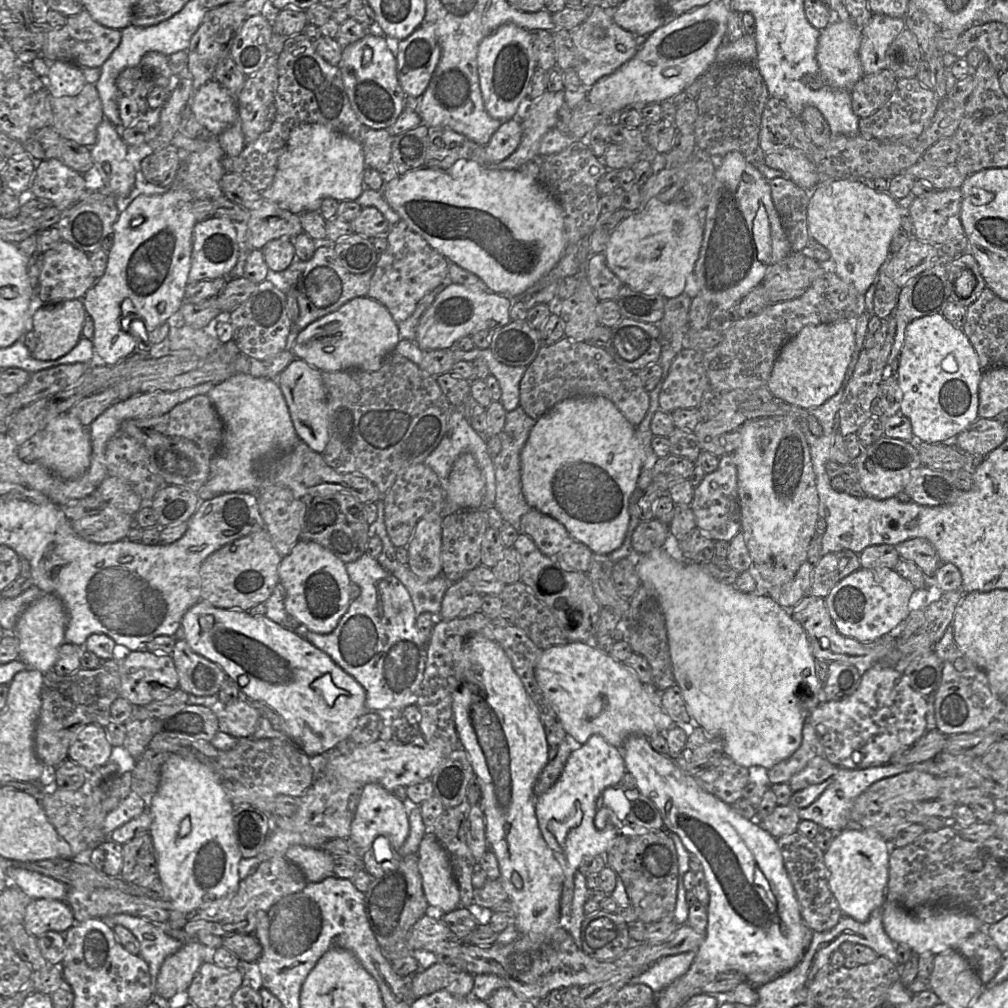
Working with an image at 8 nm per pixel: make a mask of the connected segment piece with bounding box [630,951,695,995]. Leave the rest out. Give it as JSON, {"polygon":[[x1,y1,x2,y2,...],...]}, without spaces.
{"polygon":[[695,951,666,956,649,966,638,976,632,978,632,984,645,984,655,994,659,994,678,977,684,975,690,968,695,957]]}

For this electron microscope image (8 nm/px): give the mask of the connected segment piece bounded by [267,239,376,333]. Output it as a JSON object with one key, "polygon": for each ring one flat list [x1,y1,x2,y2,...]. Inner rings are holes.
{"polygon":[[327,239,316,241,316,250,309,261,298,261,291,264,281,273,275,273,268,270,267,280,271,281,284,294,290,291,295,296,299,307,299,318,293,324,293,333,299,333,312,322,338,310,342,305,357,297,366,297,370,288,370,281,375,273,375,264,365,273,349,272,333,249,333,244]]}

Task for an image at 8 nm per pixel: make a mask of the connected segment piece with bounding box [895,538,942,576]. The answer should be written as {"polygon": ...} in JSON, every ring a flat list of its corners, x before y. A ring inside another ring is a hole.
{"polygon":[[912,538,895,546,901,559,914,562,926,576,934,576,942,564,934,546,924,538]]}

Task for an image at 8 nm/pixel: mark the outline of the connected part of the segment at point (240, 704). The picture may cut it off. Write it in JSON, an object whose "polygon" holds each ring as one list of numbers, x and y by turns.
{"polygon":[[241,700,225,706,219,701,210,709,218,716,219,731,236,738,251,737,261,716,256,708]]}

